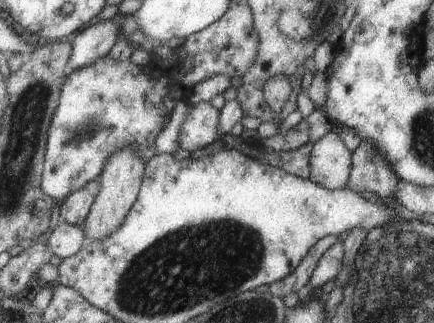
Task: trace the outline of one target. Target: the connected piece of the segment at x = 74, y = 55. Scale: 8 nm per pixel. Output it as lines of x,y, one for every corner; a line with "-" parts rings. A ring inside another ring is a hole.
112,19
95,23
77,33
70,43
68,73
88,67
101,57
106,57
120,33
117,22
113,23

